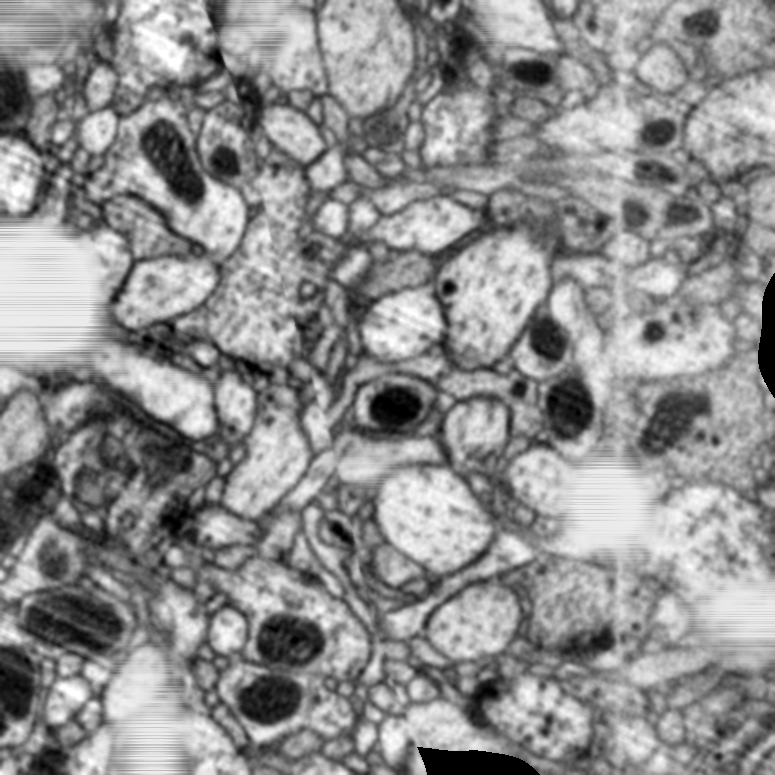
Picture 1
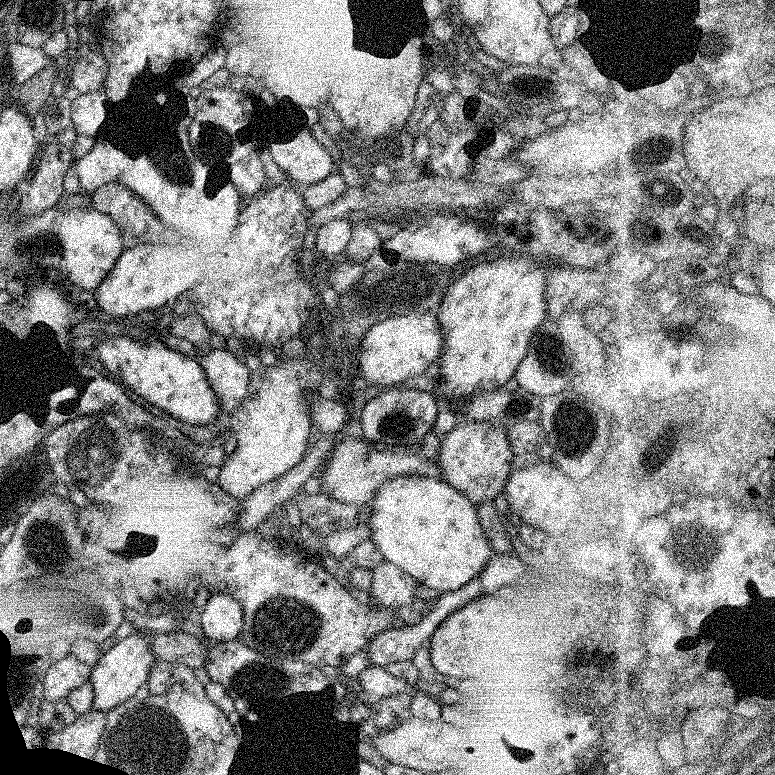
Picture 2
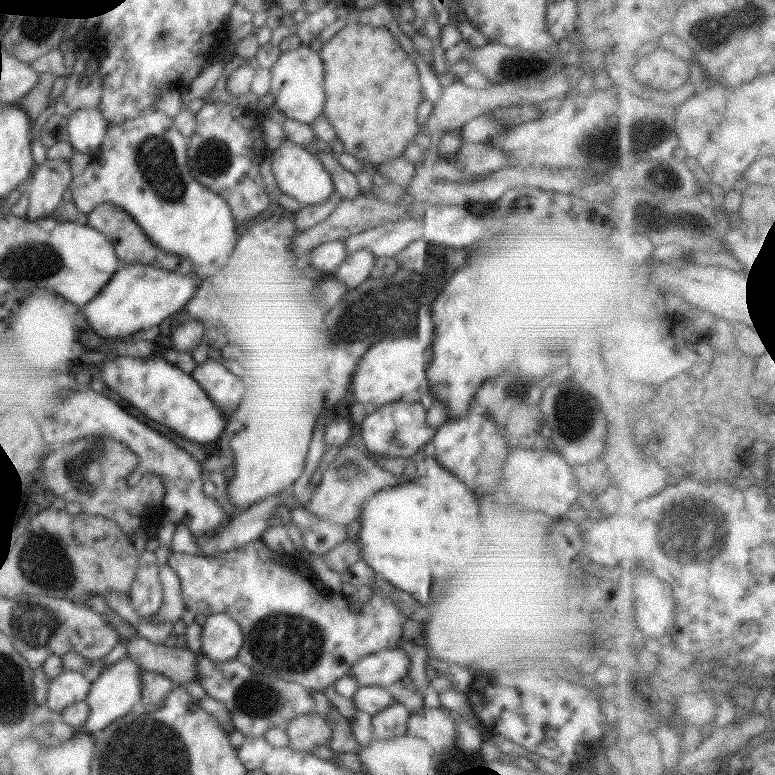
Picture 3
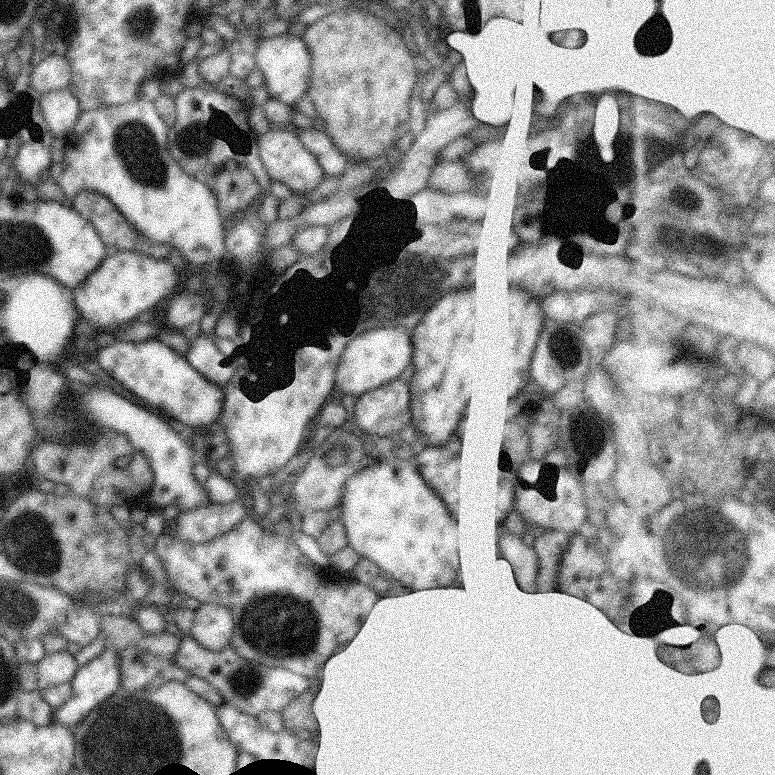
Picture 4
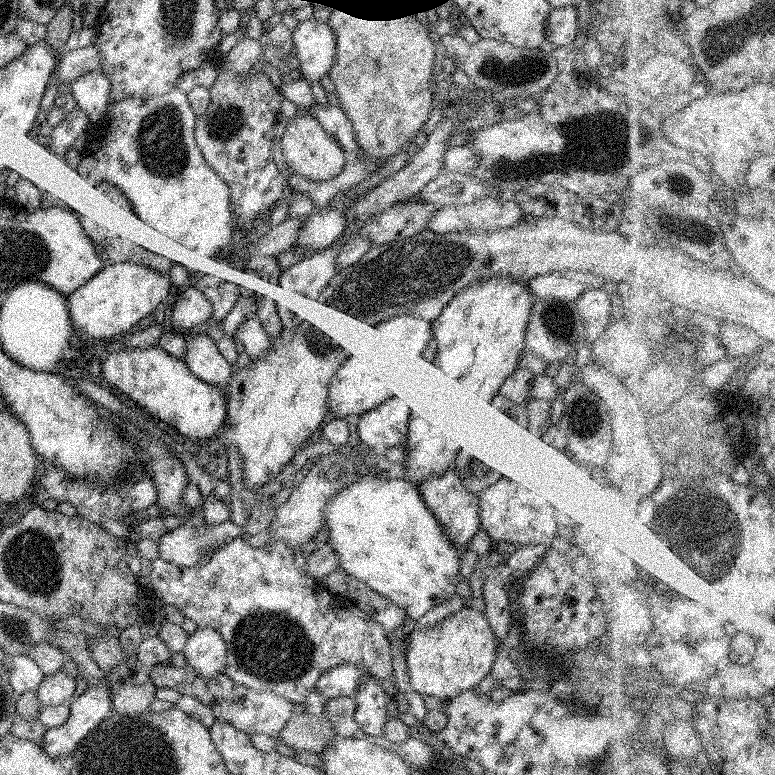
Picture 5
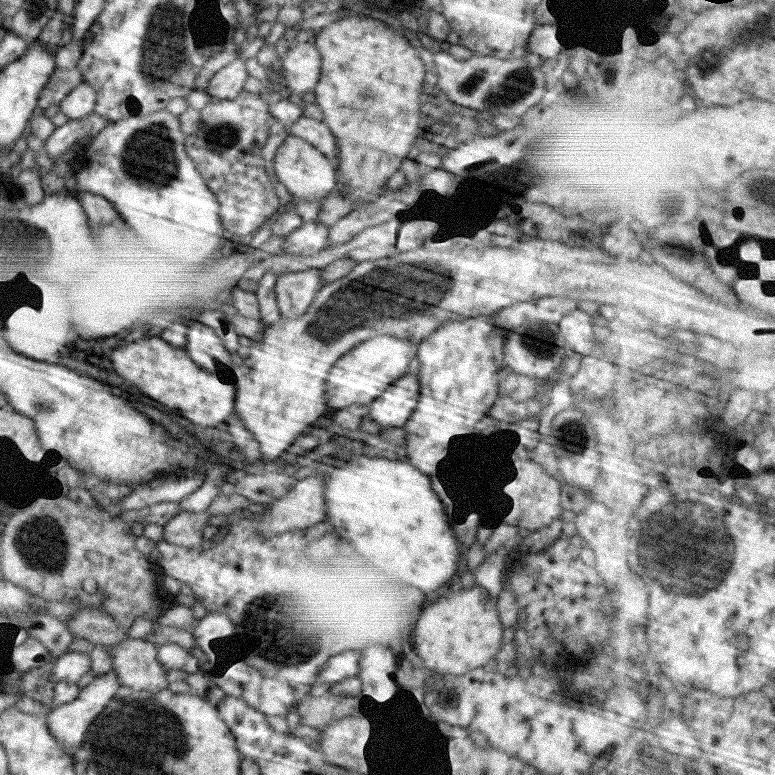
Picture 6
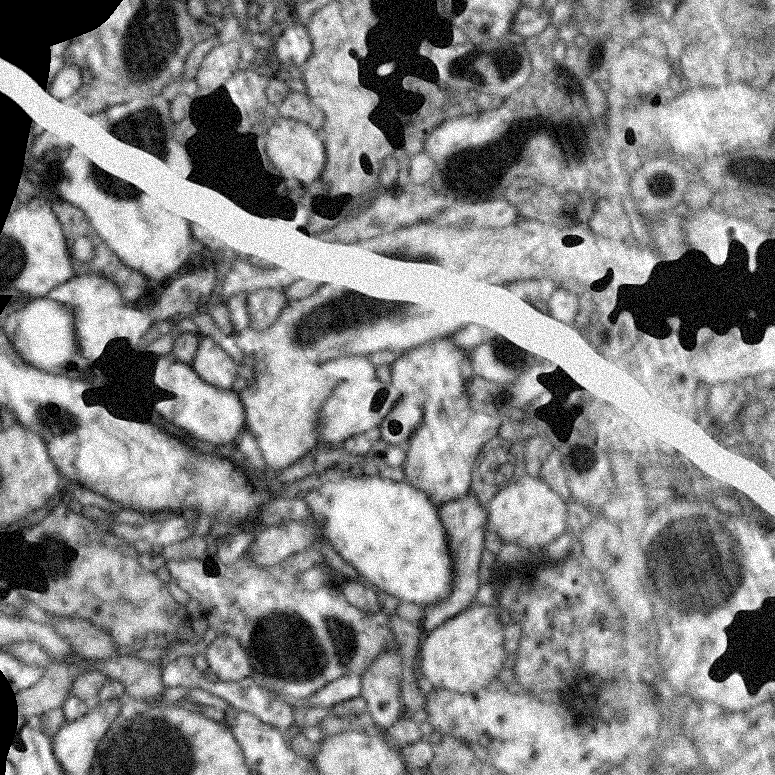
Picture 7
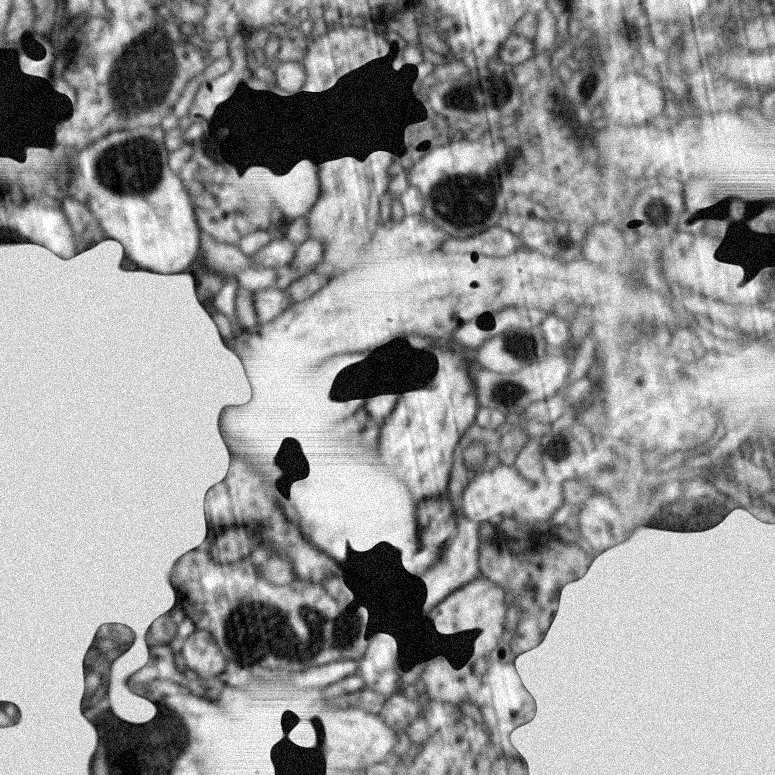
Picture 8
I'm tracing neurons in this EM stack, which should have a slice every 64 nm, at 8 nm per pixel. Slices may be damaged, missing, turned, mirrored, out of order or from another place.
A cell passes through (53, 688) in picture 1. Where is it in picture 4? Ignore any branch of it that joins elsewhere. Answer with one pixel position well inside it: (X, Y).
(57, 669)

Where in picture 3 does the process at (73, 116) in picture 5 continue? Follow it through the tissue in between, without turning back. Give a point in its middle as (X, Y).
(52, 177)

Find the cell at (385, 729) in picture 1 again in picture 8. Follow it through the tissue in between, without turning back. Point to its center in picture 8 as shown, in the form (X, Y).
(378, 667)

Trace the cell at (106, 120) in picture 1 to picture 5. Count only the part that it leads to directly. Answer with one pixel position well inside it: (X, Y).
(92, 92)

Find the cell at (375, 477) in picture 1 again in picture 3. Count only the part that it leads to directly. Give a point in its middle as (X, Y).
(352, 478)

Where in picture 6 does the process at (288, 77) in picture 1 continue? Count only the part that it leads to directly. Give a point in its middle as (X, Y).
(301, 70)

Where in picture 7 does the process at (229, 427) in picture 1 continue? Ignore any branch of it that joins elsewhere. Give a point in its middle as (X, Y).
(212, 363)

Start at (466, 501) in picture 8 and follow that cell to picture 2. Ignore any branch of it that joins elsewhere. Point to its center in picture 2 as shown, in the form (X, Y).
(542, 496)

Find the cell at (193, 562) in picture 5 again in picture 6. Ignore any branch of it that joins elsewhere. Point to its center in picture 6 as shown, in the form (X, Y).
(186, 530)

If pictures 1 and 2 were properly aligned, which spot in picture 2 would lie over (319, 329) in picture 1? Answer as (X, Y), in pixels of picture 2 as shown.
(324, 346)

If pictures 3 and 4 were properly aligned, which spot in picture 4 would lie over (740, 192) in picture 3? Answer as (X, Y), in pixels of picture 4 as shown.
(758, 209)

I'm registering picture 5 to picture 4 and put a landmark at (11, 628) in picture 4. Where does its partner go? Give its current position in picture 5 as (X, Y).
(12, 649)

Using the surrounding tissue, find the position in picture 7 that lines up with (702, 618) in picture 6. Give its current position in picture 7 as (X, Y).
(713, 633)

